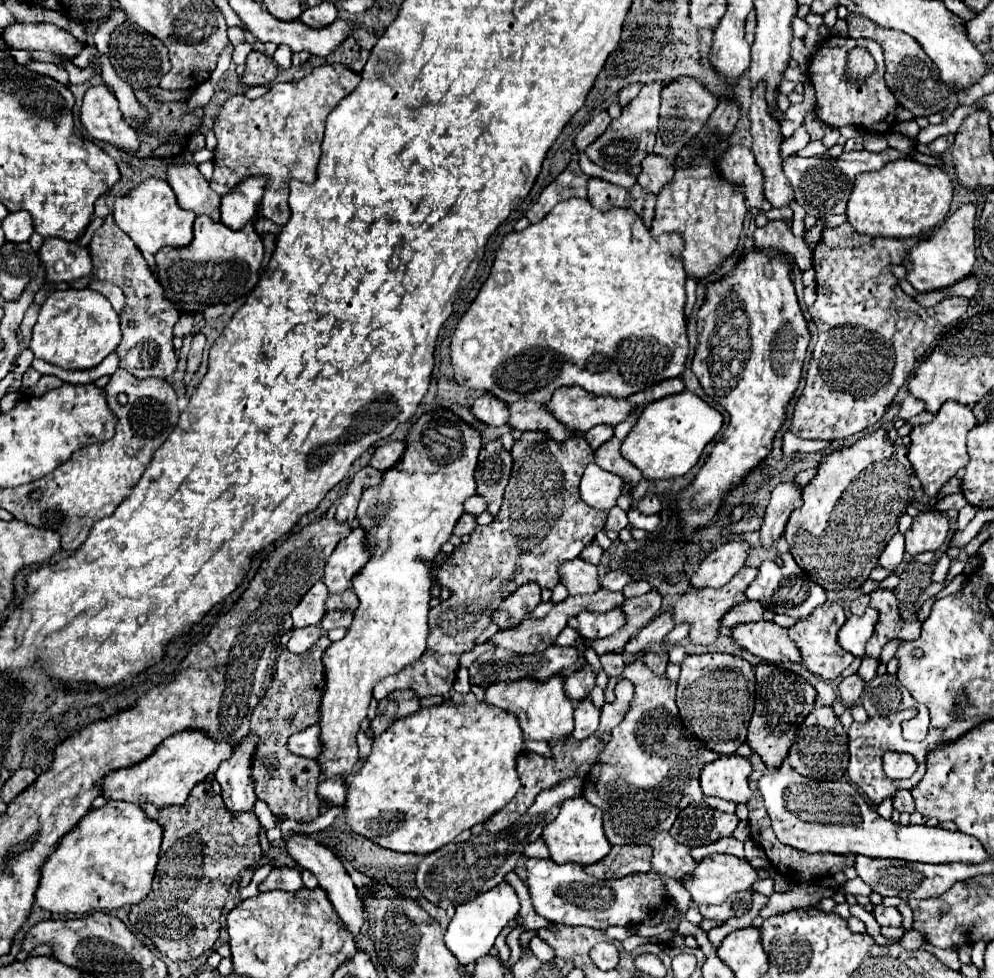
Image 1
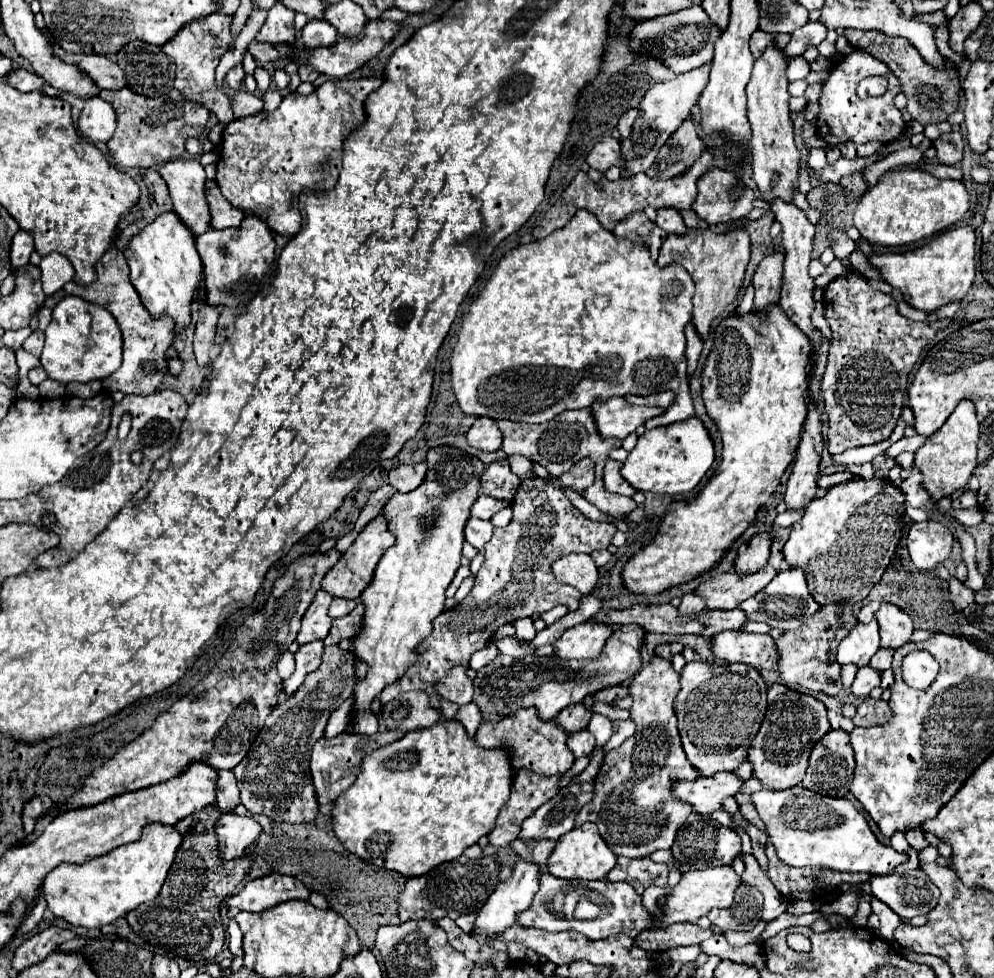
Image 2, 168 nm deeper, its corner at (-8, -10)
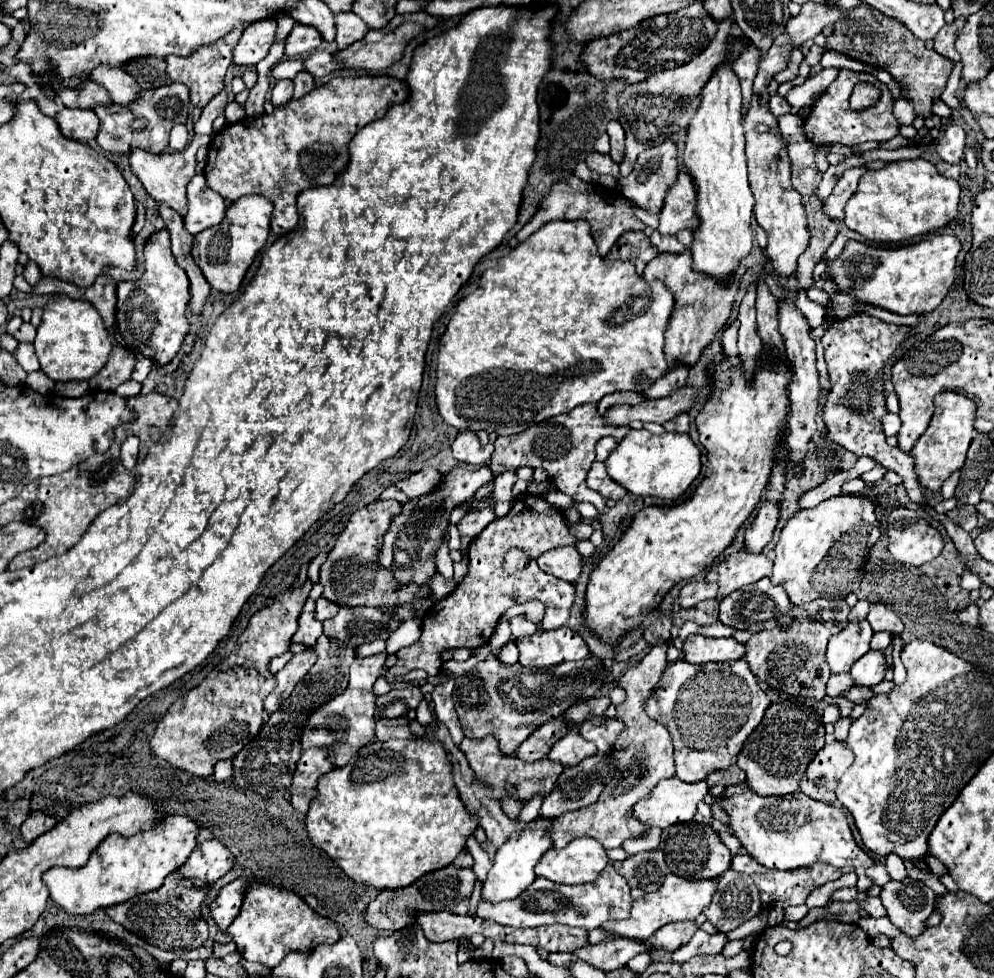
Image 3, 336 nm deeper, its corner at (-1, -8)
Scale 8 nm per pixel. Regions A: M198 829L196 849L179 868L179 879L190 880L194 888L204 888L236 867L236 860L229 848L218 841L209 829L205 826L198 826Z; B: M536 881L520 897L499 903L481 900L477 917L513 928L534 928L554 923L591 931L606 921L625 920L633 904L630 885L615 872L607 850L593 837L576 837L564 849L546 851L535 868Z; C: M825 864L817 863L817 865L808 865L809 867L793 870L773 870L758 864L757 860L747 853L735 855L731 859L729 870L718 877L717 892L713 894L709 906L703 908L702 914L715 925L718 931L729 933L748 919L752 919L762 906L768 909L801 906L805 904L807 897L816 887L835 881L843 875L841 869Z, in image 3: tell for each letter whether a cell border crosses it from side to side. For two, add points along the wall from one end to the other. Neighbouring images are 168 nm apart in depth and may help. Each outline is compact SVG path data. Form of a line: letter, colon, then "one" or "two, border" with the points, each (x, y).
A: one
B: two, border (610, 863), (590, 883), (564, 884), (557, 883), (544, 876), (536, 876)
C: two, border (730, 868), (744, 872), (750, 878), (759, 893), (762, 905)

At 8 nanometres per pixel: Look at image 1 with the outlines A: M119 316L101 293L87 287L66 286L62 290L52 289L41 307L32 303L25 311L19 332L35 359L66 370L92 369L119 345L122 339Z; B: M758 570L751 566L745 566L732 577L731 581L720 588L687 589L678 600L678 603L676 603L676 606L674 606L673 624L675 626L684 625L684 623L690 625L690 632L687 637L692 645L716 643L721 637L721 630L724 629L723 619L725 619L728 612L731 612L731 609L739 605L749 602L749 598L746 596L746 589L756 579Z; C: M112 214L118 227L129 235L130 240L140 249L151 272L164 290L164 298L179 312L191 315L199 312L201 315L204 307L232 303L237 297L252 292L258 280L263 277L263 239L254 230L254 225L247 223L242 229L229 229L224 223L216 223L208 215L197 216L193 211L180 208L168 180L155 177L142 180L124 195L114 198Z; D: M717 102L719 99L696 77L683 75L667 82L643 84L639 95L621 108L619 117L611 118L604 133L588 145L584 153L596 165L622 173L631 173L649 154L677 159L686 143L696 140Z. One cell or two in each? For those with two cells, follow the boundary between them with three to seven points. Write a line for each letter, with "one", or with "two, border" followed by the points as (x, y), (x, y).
A: two, border (40, 307), (33, 325), (27, 343)
B: one
C: two, border (196, 215), (192, 223), (192, 237), (187, 244), (162, 246), (154, 254), (154, 273)
D: two, border (665, 82), (660, 89), (658, 126), (652, 149), (653, 153)

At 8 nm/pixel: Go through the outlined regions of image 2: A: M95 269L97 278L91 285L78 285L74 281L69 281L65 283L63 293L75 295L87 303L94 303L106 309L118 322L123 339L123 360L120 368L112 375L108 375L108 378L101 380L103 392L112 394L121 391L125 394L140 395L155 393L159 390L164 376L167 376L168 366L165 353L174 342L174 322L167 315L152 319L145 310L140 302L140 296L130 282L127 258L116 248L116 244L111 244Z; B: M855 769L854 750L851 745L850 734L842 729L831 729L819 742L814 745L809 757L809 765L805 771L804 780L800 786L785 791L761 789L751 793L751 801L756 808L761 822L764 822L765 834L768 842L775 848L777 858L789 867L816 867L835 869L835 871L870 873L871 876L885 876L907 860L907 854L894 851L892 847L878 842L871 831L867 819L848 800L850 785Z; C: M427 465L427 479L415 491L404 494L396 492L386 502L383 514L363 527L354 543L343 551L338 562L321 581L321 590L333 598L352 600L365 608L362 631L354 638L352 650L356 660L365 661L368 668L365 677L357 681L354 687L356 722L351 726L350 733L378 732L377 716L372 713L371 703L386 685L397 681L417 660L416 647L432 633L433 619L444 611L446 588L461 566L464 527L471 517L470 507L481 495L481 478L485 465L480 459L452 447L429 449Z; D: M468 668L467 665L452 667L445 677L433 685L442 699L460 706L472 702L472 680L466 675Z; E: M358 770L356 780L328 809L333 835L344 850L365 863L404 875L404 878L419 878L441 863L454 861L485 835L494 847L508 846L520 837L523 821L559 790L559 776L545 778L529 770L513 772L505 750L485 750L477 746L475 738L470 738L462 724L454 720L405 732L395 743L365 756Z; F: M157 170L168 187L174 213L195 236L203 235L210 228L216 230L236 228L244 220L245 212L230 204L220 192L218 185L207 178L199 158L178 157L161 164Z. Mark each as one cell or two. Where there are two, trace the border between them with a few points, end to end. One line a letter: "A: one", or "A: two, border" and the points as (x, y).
A: one
B: two, border (801, 783), (816, 793), (828, 797), (845, 798)
C: two, border (383, 513), (394, 541), (379, 558), (373, 577), (363, 589), (358, 601)
D: one
E: two, border (515, 772), (511, 779), (507, 801), (497, 814), (495, 825), (487, 833), (488, 835)
F: two, border (207, 178), (204, 181), (203, 192), (209, 211), (210, 227)

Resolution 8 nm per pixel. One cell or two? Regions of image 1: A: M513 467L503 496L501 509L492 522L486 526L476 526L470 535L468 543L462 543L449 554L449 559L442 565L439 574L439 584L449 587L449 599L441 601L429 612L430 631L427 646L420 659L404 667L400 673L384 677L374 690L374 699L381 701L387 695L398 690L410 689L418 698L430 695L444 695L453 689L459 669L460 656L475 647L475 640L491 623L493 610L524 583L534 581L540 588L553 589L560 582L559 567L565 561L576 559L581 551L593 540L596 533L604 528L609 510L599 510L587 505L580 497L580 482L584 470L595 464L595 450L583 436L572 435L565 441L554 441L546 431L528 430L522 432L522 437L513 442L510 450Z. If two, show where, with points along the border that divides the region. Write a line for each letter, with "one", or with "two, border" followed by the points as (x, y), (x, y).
A: one

